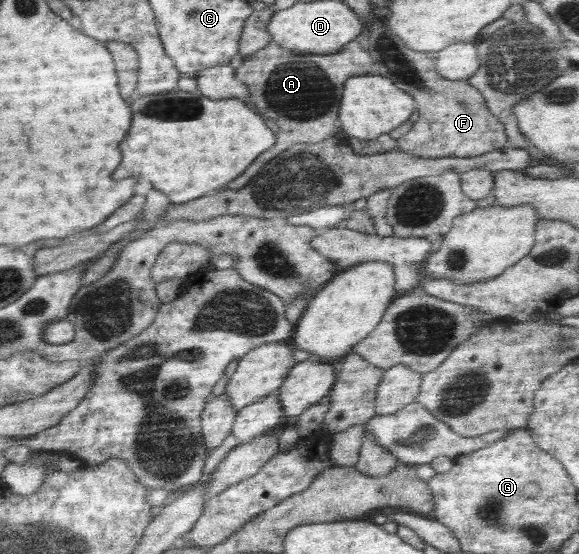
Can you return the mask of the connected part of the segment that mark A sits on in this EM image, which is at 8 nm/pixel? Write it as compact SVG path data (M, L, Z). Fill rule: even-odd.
M356 40L349 42L334 54L288 52L274 42L251 54L236 68L236 79L244 82L249 89L248 105L268 120L273 120L280 131L276 143L250 163L246 172L225 185L223 190L238 190L252 180L260 168L271 158L296 144L316 144L331 140L340 131L338 120L343 85L350 77L364 76L375 72L372 56Z

